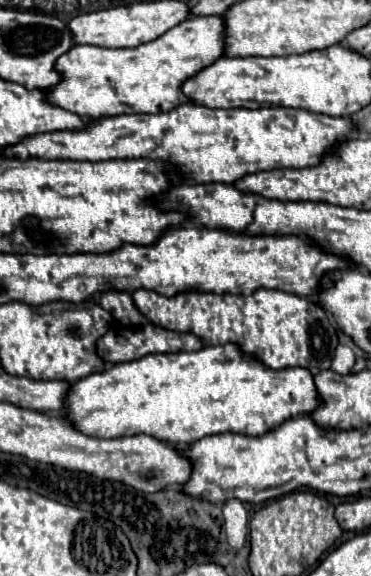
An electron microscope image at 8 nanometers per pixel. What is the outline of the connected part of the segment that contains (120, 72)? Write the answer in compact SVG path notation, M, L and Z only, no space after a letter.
M191 16L167 30L153 42L135 46L135 48L103 48L103 46L73 46L61 60L57 60L57 70L63 74L61 84L47 92L49 102L57 104L69 112L79 114L81 118L107 118L121 114L161 114L169 112L175 106L183 104L183 82L199 74L203 68L211 66L225 54L227 26L221 16Z

